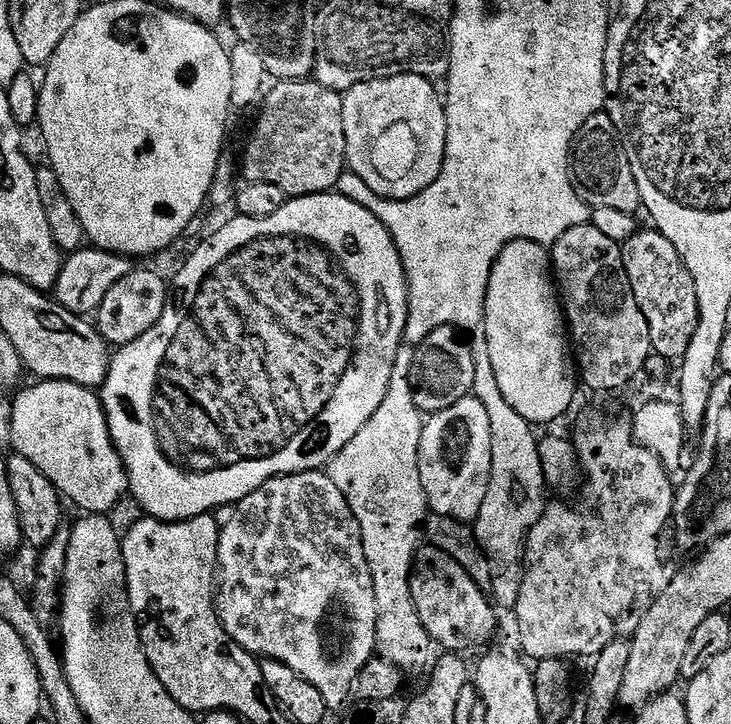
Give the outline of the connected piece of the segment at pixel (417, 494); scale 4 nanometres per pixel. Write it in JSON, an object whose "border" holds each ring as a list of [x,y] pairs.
{"border":[[[401,347],[394,366],[394,374],[390,378],[390,386],[386,390],[386,398],[382,398],[382,406],[374,410],[370,422],[366,422],[366,426],[362,426],[362,430],[358,430],[358,434],[354,434],[354,438],[350,438],[350,442],[346,442],[346,446],[342,446],[337,456],[326,465],[328,477],[334,482],[334,486],[338,486],[338,490],[342,490],[362,530],[366,562],[374,578],[374,598],[378,598],[375,655],[401,670],[424,667],[427,669],[438,656],[437,645],[433,643],[426,627],[423,626],[418,610],[415,609],[414,599],[411,597],[413,563],[416,551],[422,546],[424,521],[430,515],[426,490],[422,490],[422,478],[418,466],[418,450],[425,417],[418,410],[418,406],[414,406],[414,394],[410,386],[412,354],[411,347]]]}

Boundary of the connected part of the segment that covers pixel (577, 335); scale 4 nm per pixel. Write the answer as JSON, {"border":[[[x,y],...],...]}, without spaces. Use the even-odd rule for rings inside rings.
{"border":[[[591,222],[582,226],[574,226],[570,230],[566,230],[566,234],[562,234],[562,238],[558,238],[555,244],[550,248],[550,259],[554,269],[554,279],[558,285],[562,307],[565,317],[568,321],[570,329],[570,339],[574,345],[574,359],[577,365],[582,366],[588,372],[592,372],[588,377],[583,377],[582,384],[588,388],[593,388],[596,392],[616,392],[619,388],[624,388],[636,375],[644,372],[644,363],[648,361],[648,357],[653,355],[652,339],[650,338],[650,326],[646,322],[646,314],[642,314],[642,310],[638,306],[638,298],[634,298],[634,290],[630,286],[630,278],[626,274],[626,266],[624,265],[624,249],[621,245],[615,244],[610,238],[606,238],[606,234],[600,233]]]}

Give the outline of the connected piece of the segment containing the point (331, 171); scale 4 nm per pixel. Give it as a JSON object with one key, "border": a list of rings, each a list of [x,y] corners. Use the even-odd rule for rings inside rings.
{"border":[[[315,78],[273,83],[259,105],[261,108],[256,116],[256,125],[253,126],[252,133],[248,136],[248,145],[244,148],[243,179],[249,184],[270,182],[278,186],[278,190],[282,190],[288,198],[333,191],[348,163],[346,134],[342,126],[343,105],[344,97],[341,93],[322,86]]]}

